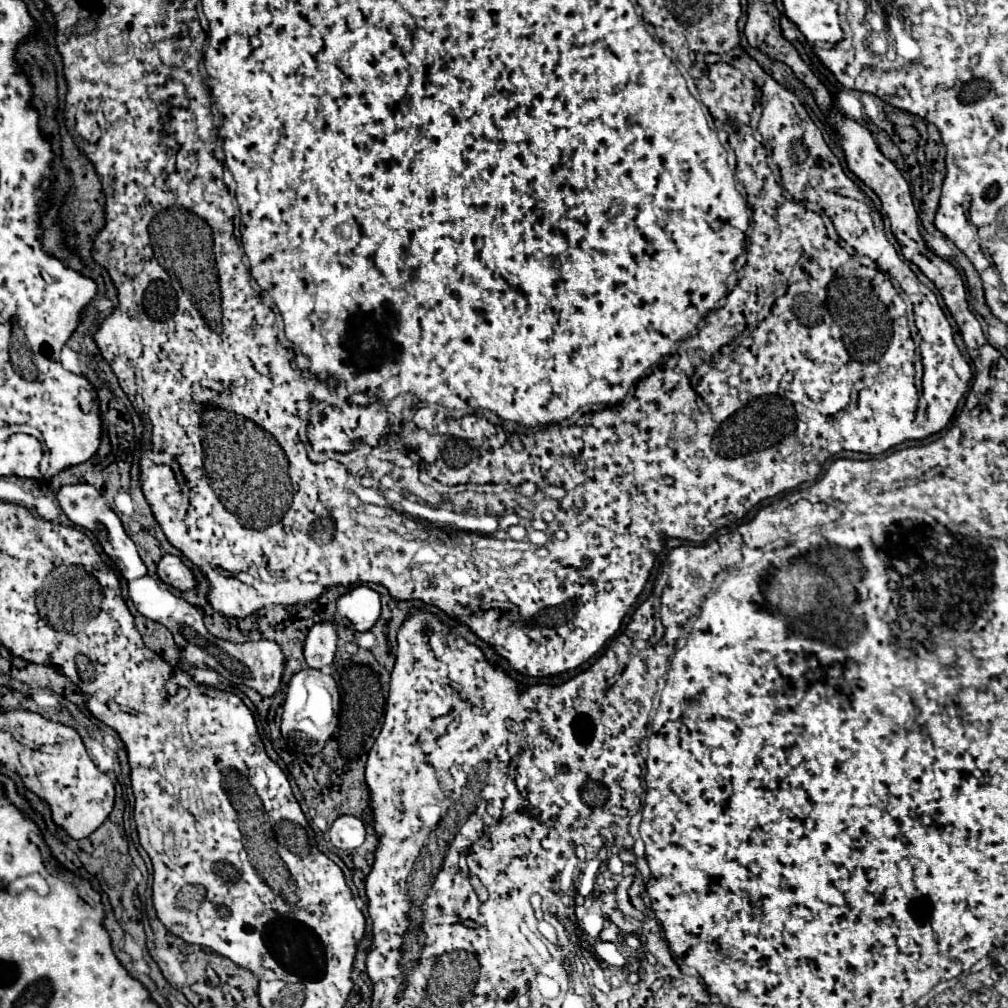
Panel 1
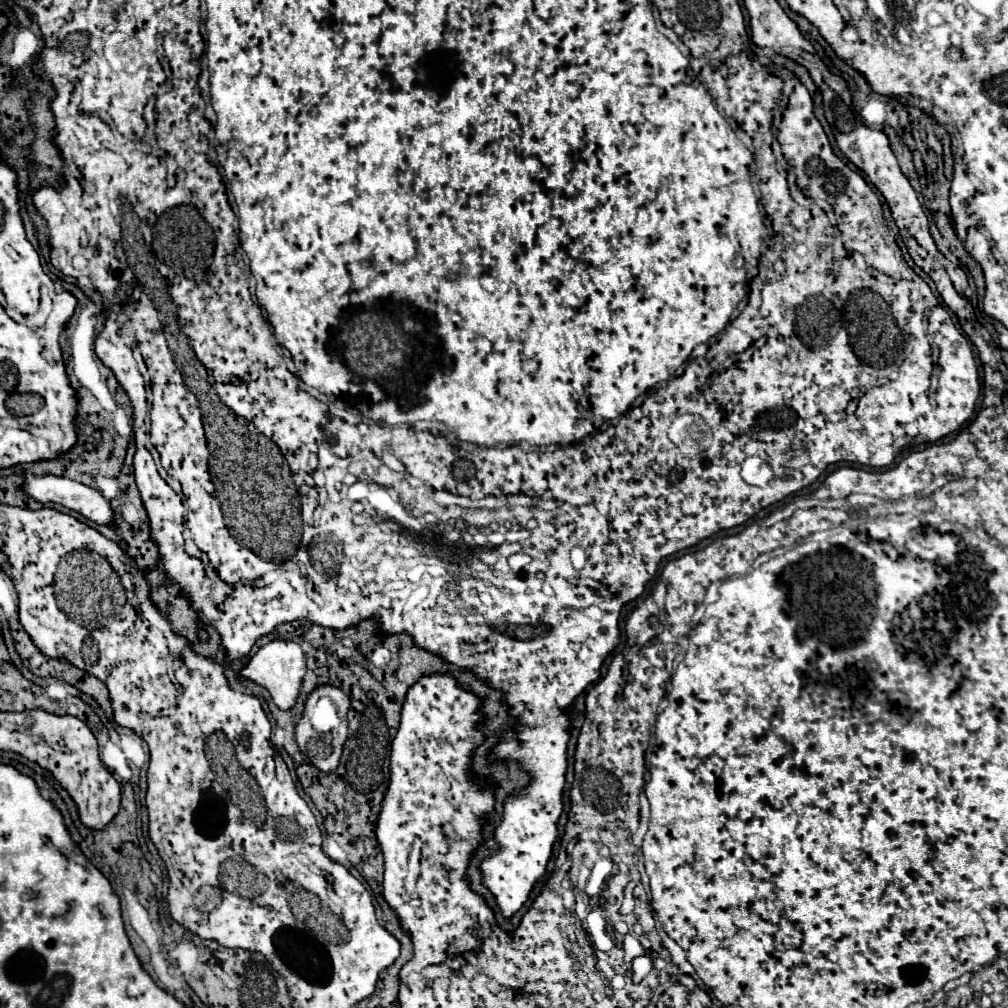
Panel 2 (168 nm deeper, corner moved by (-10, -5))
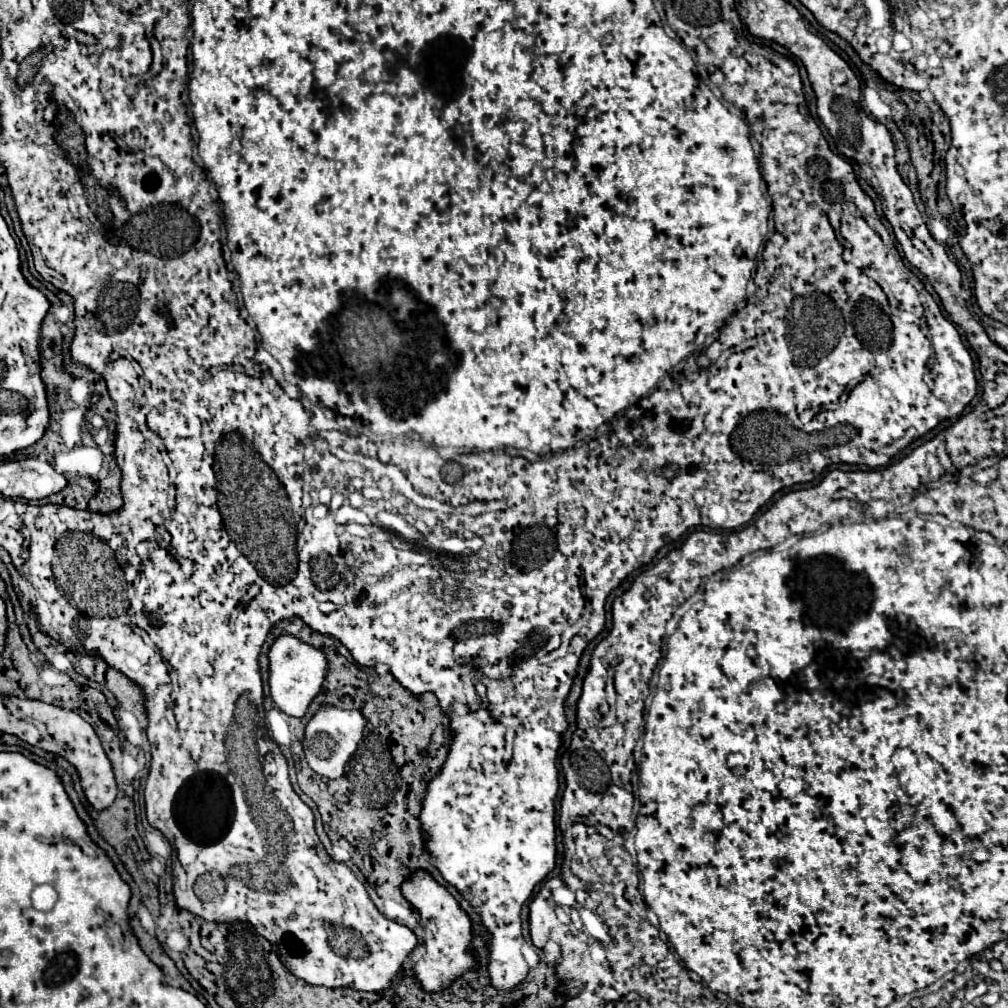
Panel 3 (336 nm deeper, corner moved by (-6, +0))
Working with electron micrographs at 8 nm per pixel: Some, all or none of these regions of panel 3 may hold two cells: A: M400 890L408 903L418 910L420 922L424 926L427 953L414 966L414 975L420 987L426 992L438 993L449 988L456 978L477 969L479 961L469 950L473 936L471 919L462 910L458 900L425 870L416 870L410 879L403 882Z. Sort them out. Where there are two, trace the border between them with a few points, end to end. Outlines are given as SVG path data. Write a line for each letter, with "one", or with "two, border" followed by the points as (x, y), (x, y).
A: one

